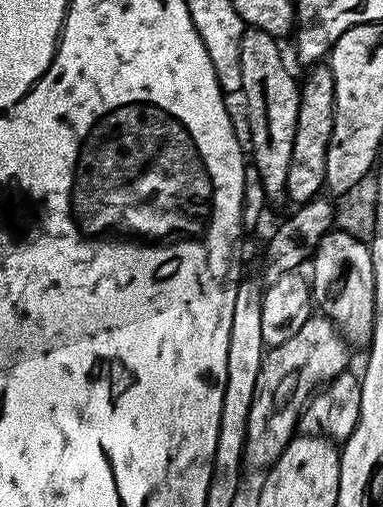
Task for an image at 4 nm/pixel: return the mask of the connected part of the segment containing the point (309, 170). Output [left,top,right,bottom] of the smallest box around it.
[286,64,335,204]

